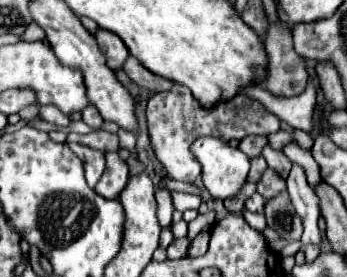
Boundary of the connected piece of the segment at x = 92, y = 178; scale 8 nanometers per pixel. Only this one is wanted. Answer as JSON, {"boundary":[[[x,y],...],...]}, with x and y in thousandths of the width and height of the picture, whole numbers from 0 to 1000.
{"boundary":[[[196,516],[196,531],[225,560],[225,574],[242,588],[242,625],[248,625],[248,661],[271,675],[300,625],[300,552],[277,545],[265,531],[242,531],[231,516]]]}

